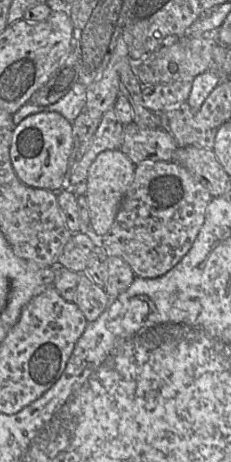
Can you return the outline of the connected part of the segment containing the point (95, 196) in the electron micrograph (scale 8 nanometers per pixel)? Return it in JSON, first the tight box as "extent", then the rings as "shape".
{"extent":[86,149,136,237],"shape":[[[119,149],[98,154],[87,175],[86,197],[89,206],[90,228],[98,237],[112,227],[127,190],[134,180],[136,165]]]}

